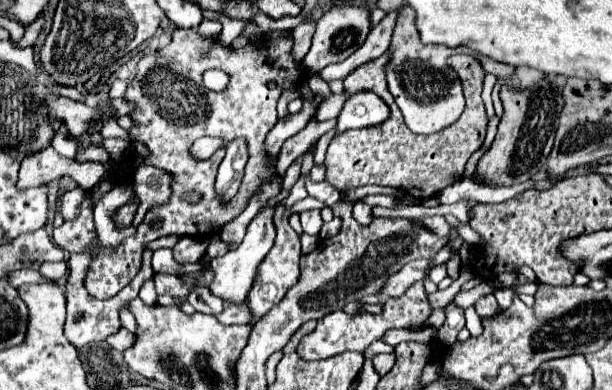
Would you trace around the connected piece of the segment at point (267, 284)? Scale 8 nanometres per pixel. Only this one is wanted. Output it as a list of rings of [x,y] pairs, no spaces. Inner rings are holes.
[[[307,196],[301,202],[297,202],[291,210],[287,210],[283,204],[277,206],[275,210],[275,228],[277,228],[277,238],[275,238],[275,246],[271,248],[271,252],[265,256],[265,260],[261,262],[259,266],[259,272],[255,276],[255,282],[253,282],[253,288],[249,290],[249,306],[253,310],[253,320],[251,324],[255,324],[263,314],[267,314],[273,306],[277,306],[283,296],[287,294],[287,290],[291,286],[297,284],[299,280],[299,262],[298,262],[298,249],[301,249],[300,238],[298,234],[289,226],[289,216],[293,212],[303,212],[306,210],[318,209],[321,210],[325,205],[319,202],[317,199]]]

